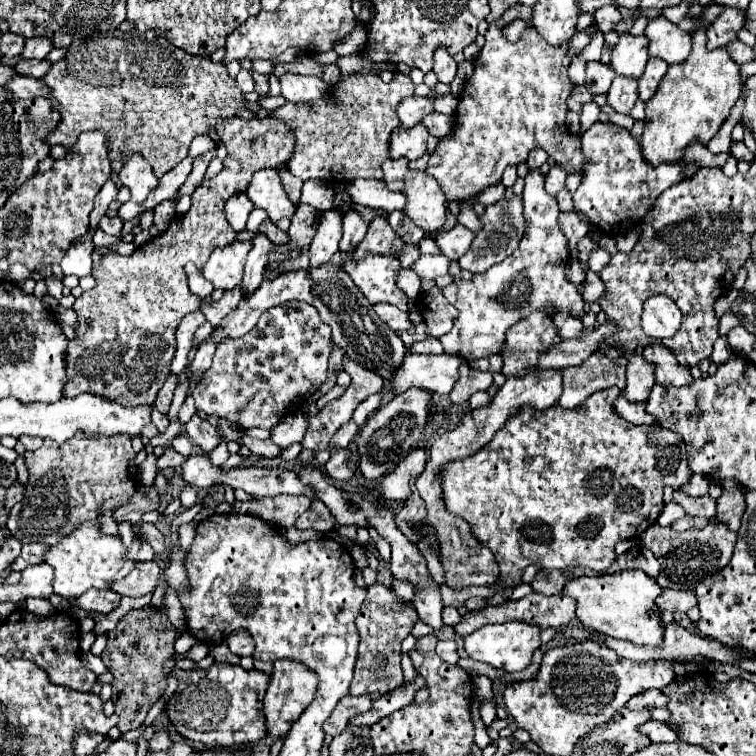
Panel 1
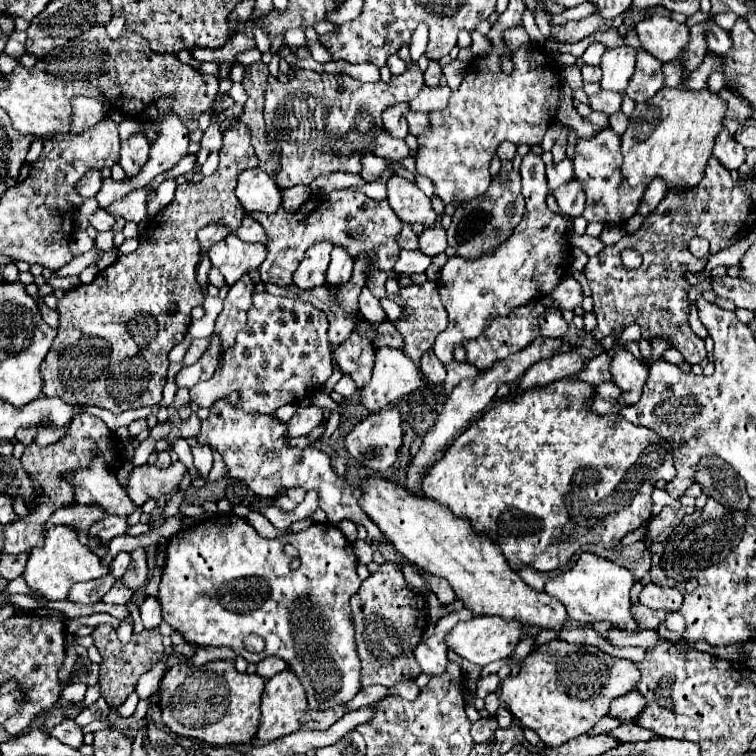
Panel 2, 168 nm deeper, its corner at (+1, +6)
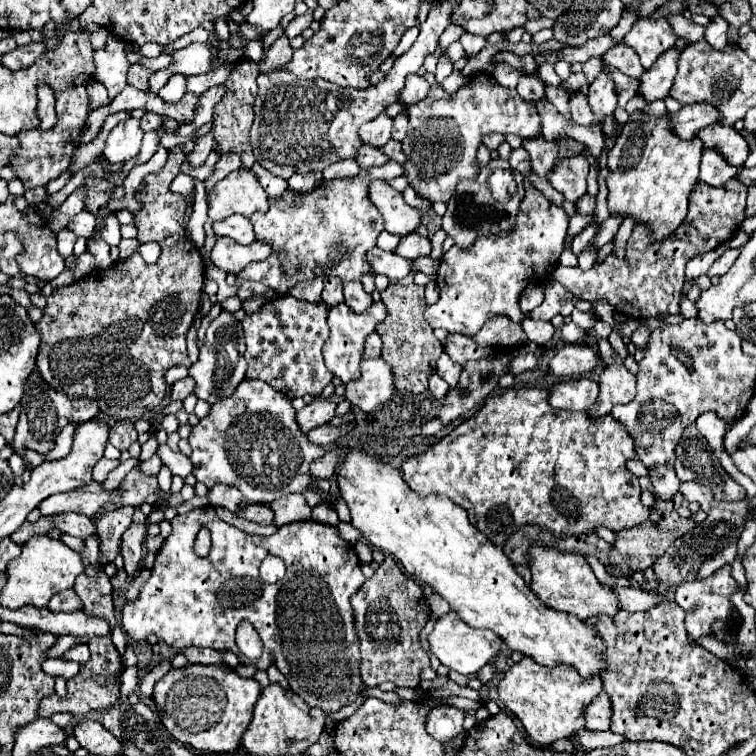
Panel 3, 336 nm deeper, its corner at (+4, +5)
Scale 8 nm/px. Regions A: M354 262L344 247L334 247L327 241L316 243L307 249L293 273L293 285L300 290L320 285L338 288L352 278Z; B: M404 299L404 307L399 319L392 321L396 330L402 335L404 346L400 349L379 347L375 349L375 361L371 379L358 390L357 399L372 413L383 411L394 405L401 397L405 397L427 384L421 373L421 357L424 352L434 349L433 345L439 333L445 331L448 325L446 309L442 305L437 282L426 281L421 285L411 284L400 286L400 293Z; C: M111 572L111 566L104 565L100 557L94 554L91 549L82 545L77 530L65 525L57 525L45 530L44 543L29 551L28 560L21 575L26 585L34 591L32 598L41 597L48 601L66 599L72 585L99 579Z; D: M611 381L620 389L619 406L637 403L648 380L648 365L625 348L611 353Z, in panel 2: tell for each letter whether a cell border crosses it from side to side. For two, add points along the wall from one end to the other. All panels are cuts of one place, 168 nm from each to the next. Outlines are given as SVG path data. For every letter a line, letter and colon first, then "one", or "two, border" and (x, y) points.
A: two, border (334, 247), (330, 251), (330, 259), (325, 271), (326, 284)
B: two, border (400, 348), (411, 359), (420, 370)
C: one
D: one

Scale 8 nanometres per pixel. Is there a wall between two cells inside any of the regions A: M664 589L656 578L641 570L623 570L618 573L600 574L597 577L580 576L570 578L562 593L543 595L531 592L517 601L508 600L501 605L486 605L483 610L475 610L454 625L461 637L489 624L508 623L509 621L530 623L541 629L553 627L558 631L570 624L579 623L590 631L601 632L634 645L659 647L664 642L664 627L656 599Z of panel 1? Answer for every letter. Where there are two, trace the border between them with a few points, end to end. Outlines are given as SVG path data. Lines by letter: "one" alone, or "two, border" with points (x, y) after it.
A: two, border (562, 593), (571, 597), (576, 603), (576, 620)

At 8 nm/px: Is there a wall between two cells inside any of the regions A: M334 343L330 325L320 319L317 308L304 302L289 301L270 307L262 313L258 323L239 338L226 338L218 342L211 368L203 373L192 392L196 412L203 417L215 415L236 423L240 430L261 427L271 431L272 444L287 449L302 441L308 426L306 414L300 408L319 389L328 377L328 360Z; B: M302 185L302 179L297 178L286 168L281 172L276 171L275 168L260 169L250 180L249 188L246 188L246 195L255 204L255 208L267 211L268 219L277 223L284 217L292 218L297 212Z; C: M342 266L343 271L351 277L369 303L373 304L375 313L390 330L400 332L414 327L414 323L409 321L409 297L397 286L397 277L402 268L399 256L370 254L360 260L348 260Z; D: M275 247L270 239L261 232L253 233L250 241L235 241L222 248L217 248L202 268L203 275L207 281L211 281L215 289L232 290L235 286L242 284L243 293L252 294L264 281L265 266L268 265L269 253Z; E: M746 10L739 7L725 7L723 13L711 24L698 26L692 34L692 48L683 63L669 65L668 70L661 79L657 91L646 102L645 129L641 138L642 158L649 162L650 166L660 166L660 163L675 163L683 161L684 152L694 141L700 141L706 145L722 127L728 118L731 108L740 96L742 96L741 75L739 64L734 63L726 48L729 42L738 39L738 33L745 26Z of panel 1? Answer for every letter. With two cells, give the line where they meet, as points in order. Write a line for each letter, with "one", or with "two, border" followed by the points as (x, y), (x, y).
A: two, border (299, 410), (290, 410), (269, 429)
B: two, border (280, 172), (281, 186), (286, 195), (297, 204)
C: two, border (373, 304), (376, 302), (387, 302), (407, 312)
D: two, border (251, 242), (251, 248), (245, 257), (243, 266), (242, 283)
E: two, border (710, 24), (706, 31), (706, 45), (709, 48), (725, 46)

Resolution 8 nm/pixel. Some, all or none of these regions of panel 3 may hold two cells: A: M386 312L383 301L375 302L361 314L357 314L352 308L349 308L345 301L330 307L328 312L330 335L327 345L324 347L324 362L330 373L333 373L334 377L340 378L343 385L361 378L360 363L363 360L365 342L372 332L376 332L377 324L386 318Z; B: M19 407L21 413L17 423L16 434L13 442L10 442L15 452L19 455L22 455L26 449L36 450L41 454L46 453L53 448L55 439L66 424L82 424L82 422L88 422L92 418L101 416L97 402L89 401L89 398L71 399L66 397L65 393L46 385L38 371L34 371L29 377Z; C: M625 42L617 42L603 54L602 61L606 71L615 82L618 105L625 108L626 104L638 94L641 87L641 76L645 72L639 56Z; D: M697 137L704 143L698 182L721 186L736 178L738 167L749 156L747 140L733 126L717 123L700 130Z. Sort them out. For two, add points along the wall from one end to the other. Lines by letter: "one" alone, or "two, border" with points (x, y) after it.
A: one
B: one
C: two, border (604, 64), (606, 62), (612, 64), (624, 73), (640, 79)
D: two, border (705, 148), (707, 146), (714, 146), (737, 167)

